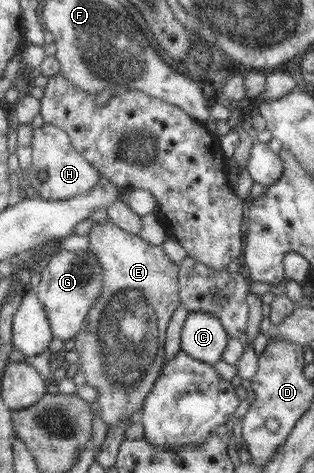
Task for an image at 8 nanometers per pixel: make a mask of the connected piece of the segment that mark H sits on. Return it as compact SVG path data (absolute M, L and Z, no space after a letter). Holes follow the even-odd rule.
M44 123L41 128L35 128L33 139L33 164L29 170L32 193L46 199L65 200L77 195L87 194L96 187L101 173L83 155L76 151L71 136L56 124ZM42 171L49 172L46 179L42 179Z

